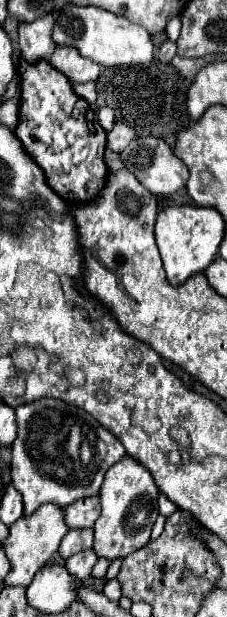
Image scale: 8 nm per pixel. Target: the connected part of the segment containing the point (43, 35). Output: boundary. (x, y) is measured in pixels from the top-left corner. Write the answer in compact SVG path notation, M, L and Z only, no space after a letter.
M43 16L35 22L23 24L19 22L19 48L25 60L49 60L55 44L51 42L51 16Z

